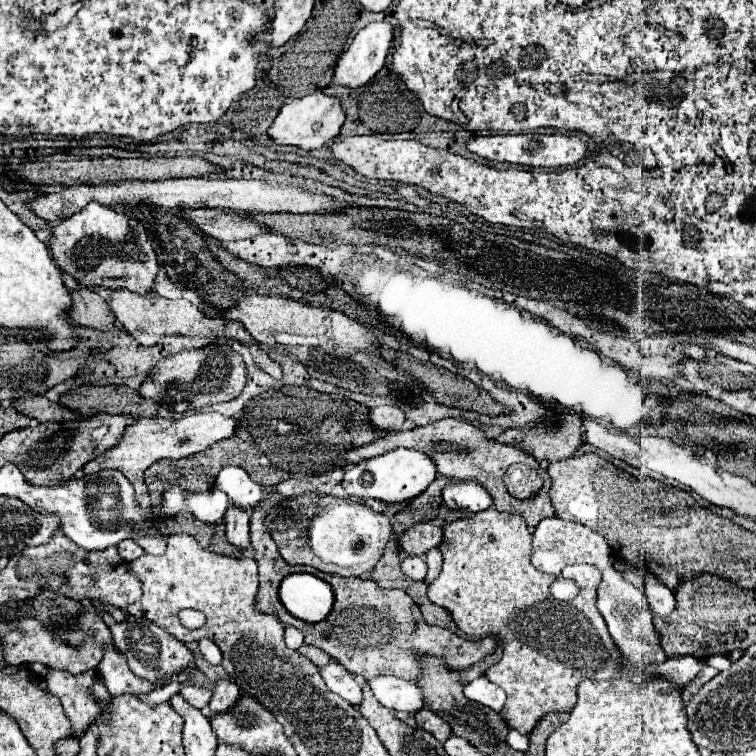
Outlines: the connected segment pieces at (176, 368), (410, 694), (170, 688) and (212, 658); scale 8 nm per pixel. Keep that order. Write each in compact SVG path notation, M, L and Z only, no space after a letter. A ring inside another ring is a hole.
M208 344L202 348L188 348L176 352L174 356L162 358L154 366L150 376L142 382L140 394L156 400L166 410L188 412L236 398L242 392L246 378L248 372L244 360L238 352L232 350L230 344Z
M378 676L370 680L370 686L378 702L386 708L404 712L418 712L424 708L422 688L414 680L398 676Z
M172 680L170 684L166 684L166 686L162 686L162 688L156 688L156 690L152 690L150 694L142 694L140 698L144 700L144 702L148 702L148 704L160 704L160 702L166 702L166 700L170 700L178 690L182 688L182 682L176 682L176 680Z
M202 638L198 644L200 644L200 652L202 652L202 656L204 656L210 664L218 666L218 664L222 662L222 652L216 648L216 644L214 644L210 638Z

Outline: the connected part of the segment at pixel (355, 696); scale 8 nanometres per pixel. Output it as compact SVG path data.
M330 660L330 664L326 664L326 668L318 668L318 672L324 678L326 686L334 694L342 696L352 706L358 706L360 704L360 700L362 700L360 682L338 660Z

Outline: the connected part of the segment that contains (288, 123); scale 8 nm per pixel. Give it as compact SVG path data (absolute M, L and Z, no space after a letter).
M312 92L302 98L292 98L292 102L284 104L274 124L268 128L268 136L276 140L276 144L286 144L286 146L292 144L304 150L316 150L322 144L336 138L340 134L342 124L344 124L344 110L340 98L326 96L324 92Z

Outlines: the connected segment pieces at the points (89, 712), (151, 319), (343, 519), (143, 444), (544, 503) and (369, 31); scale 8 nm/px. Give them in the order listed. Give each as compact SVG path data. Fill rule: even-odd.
M50 668L48 674L44 676L48 690L60 698L64 712L68 714L72 722L74 736L78 738L90 724L94 724L100 706L90 694L90 686L98 680L94 670L82 672L78 676L66 672L66 670L56 670Z
M110 290L110 298L106 300L112 314L118 318L118 322L126 328L126 332L130 332L140 344L156 344L160 340L160 336L166 334L190 334L190 336L204 336L204 338L214 338L214 336L226 336L226 338L234 338L240 340L244 344L250 346L254 362L266 370L270 376L274 378L282 378L282 370L276 362L272 362L266 352L262 352L256 342L252 340L252 336L242 328L242 324L234 322L234 320L226 320L222 316L208 316L204 314L196 304L192 304L190 300L184 298L164 298L158 292L148 292L146 296L138 296L138 292L130 292L130 290Z
M302 494L296 498L288 498L282 504L274 506L266 516L266 526L288 564L306 564L316 570L340 576L360 576L368 578L374 570L374 564L382 558L386 544L394 538L394 530L390 520L382 514L372 510L368 504L360 500L344 500L326 494Z
M194 412L194 414L186 414L178 420L136 418L134 424L128 426L122 442L118 446L110 448L108 452L96 456L94 460L90 460L86 464L86 468L82 468L82 474L94 474L102 468L120 470L132 482L132 486L136 490L136 500L138 500L140 508L144 510L144 514L148 516L150 514L150 496L148 496L148 490L144 490L144 480L142 480L144 470L160 458L184 458L184 456L192 456L196 452L202 452L210 444L232 436L236 426L238 426L238 418L224 416L218 412Z
M444 418L444 420L438 420L438 422L432 422L428 426L418 426L414 430L408 430L408 432L394 432L382 440L376 440L374 444L366 444L362 448L356 448L356 450L350 450L346 454L346 464L352 464L352 462L360 462L360 460L368 460L368 458L374 458L374 456L380 456L388 450L394 450L394 448L414 448L414 450L420 450L424 454L428 454L430 458L434 458L436 462L436 468L440 474L444 474L446 478L474 478L476 482L480 482L492 496L494 500L494 508L500 510L500 512L520 512L528 526L538 526L538 522L546 516L554 516L554 506L550 502L550 476L544 468L540 468L540 462L530 456L528 452L522 452L520 448L514 448L514 446L508 446L508 444L502 444L498 440L492 440L492 438L486 438L482 428L462 420L462 418ZM516 462L524 462L524 464L530 464L534 466L542 476L544 476L544 486L542 490L528 498L528 500L518 500L518 498L512 498L506 488L504 488L504 482L502 482L502 476L506 472L506 468L510 464L516 464Z
M370 22L354 36L350 48L338 58L334 84L358 88L378 74L392 48L394 26L388 22Z

